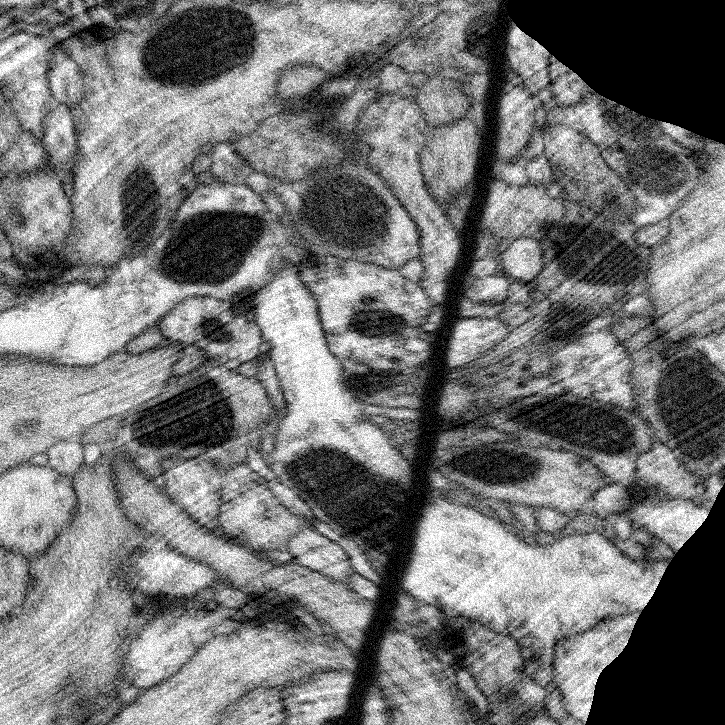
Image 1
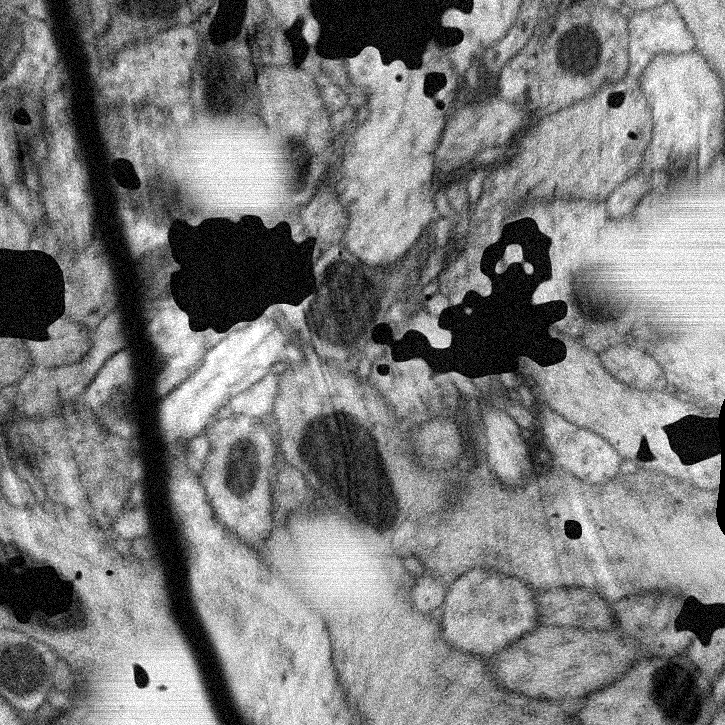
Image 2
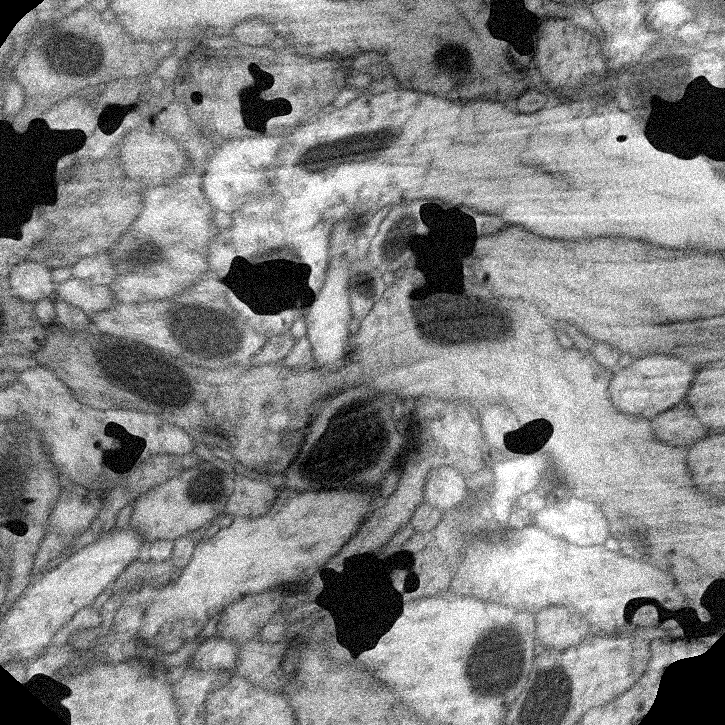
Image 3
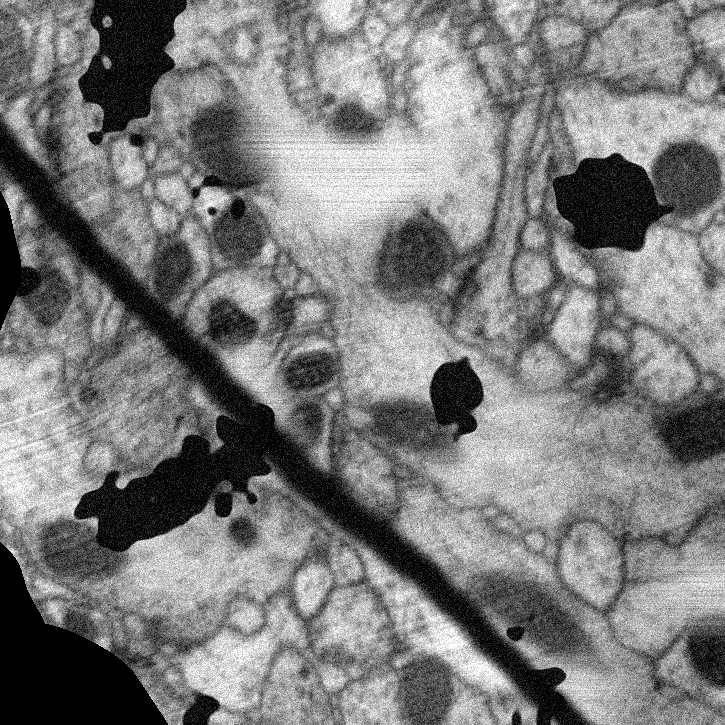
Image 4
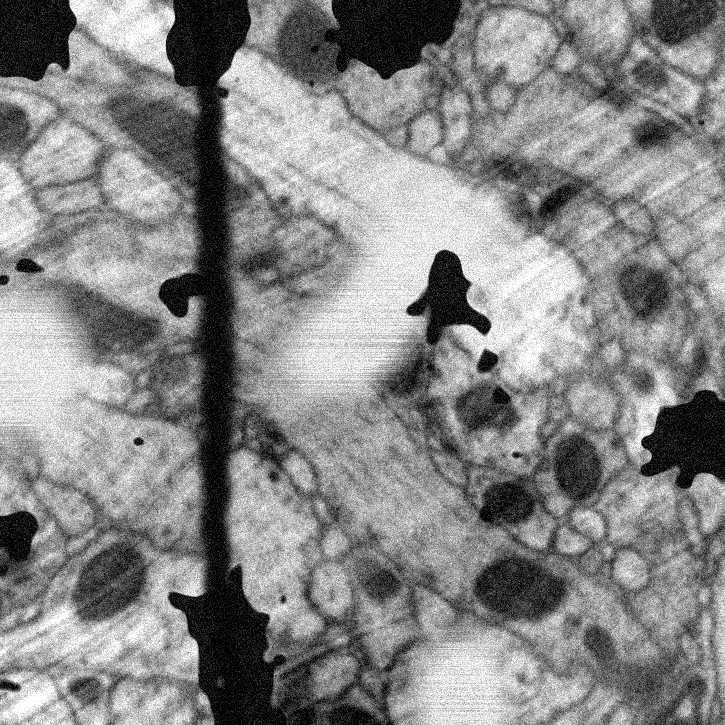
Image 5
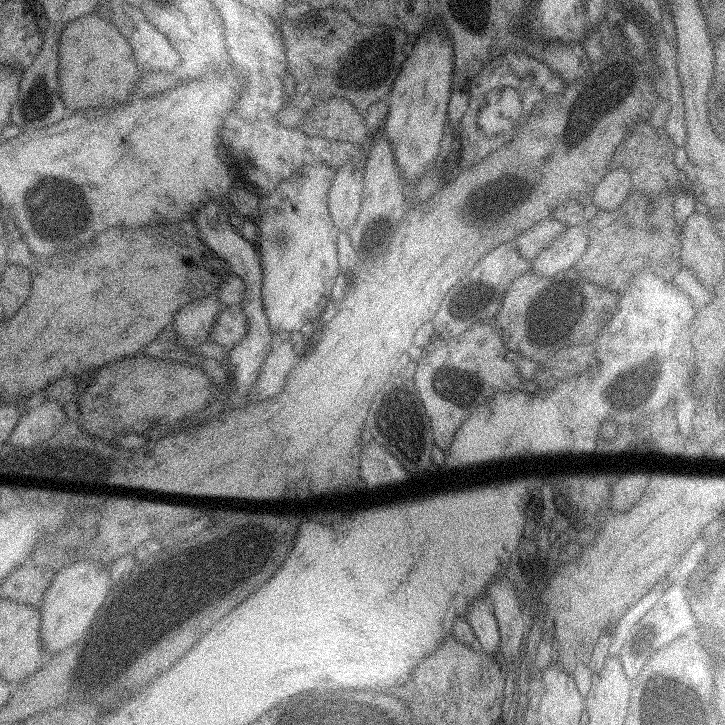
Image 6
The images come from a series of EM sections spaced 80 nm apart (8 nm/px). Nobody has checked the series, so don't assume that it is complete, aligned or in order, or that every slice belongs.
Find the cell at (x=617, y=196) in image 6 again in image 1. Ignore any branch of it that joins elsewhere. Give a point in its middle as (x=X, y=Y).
(x=522, y=260)

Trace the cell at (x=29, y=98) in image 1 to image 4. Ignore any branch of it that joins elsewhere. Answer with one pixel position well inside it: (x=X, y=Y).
(x=228, y=669)

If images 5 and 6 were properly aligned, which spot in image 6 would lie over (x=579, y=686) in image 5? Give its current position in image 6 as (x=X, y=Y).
(x=559, y=91)

